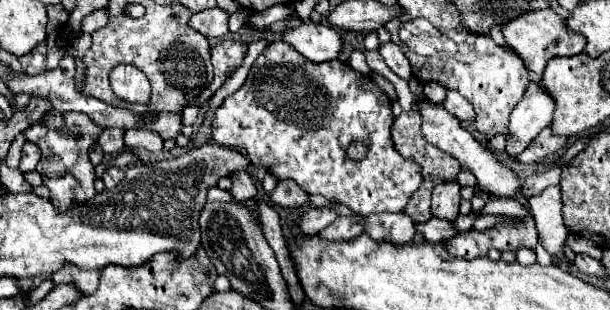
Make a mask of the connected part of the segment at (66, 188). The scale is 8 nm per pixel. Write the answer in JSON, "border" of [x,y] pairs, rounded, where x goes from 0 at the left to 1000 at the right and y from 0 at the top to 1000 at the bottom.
{"border":[[[80,355],[74,394],[61,394],[41,426],[44,452],[57,458],[70,490],[67,523],[57,548],[67,561],[70,594],[80,606],[84,645],[87,658],[93,658],[93,671],[120,671],[120,658],[139,658],[152,645],[152,587],[159,568],[143,484],[159,458],[166,419],[169,413],[149,394],[143,368]]]}

